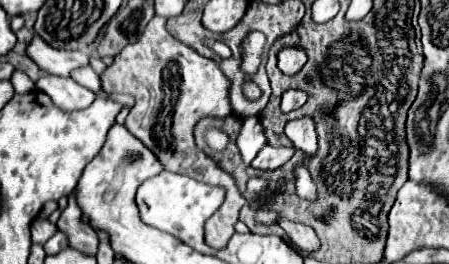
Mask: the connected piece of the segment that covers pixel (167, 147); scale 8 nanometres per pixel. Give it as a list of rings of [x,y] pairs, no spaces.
[[[155,16],[147,24],[143,36],[135,44],[125,46],[121,50],[121,54],[117,54],[117,60],[105,68],[105,72],[101,74],[101,84],[103,84],[105,92],[121,92],[121,94],[131,94],[135,98],[135,106],[131,108],[131,112],[125,120],[125,126],[133,136],[137,136],[157,156],[157,160],[163,164],[165,170],[187,174],[199,182],[215,184],[215,186],[225,190],[225,200],[223,200],[221,208],[215,212],[213,218],[209,218],[205,222],[207,244],[213,248],[223,248],[229,242],[229,238],[235,234],[233,226],[239,218],[241,206],[247,202],[243,202],[241,192],[235,188],[235,180],[227,172],[221,172],[221,168],[217,168],[217,164],[213,164],[213,160],[209,160],[193,142],[193,126],[197,124],[199,118],[233,114],[229,98],[227,98],[230,81],[226,76],[223,76],[218,64],[214,60],[199,55],[179,40],[175,40],[165,30],[165,20],[161,16]]]

